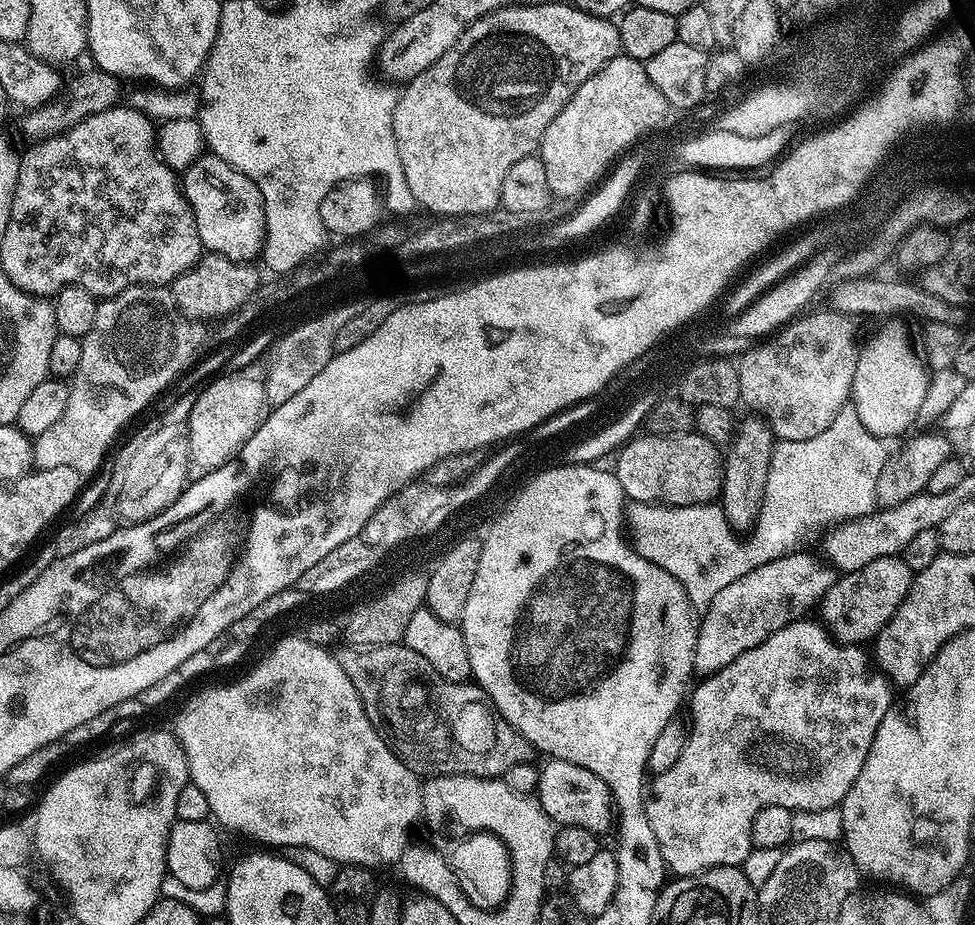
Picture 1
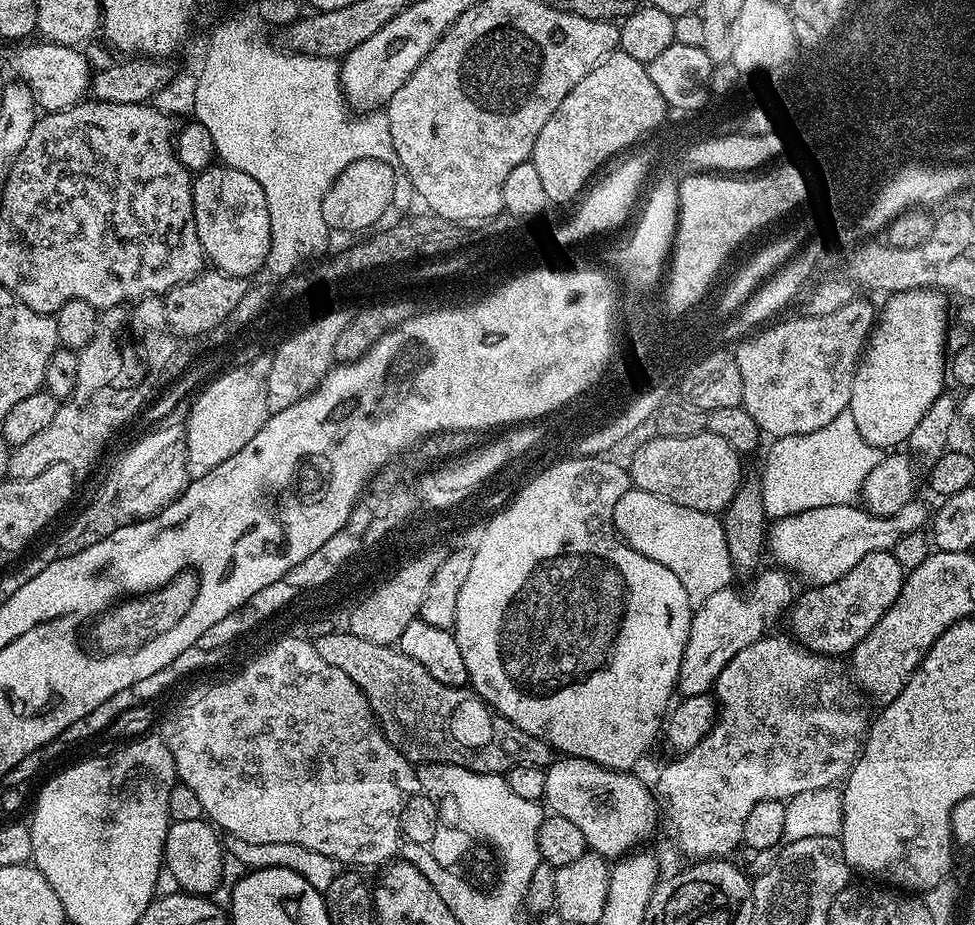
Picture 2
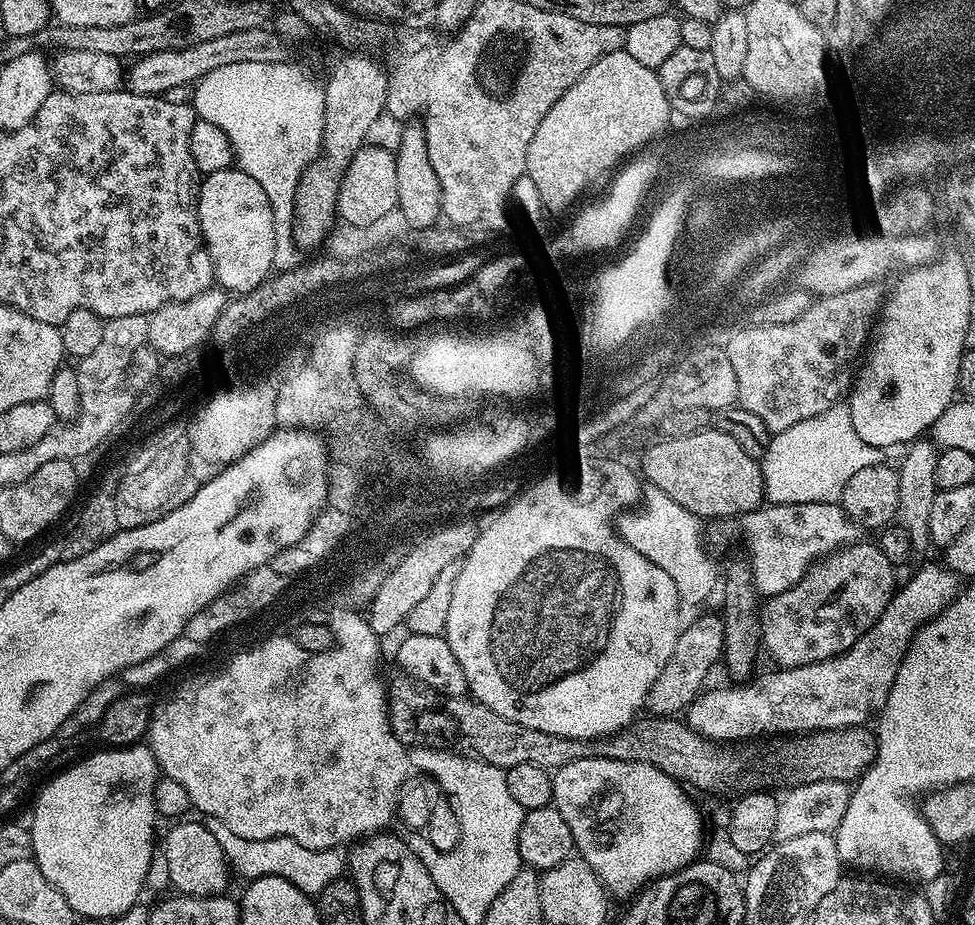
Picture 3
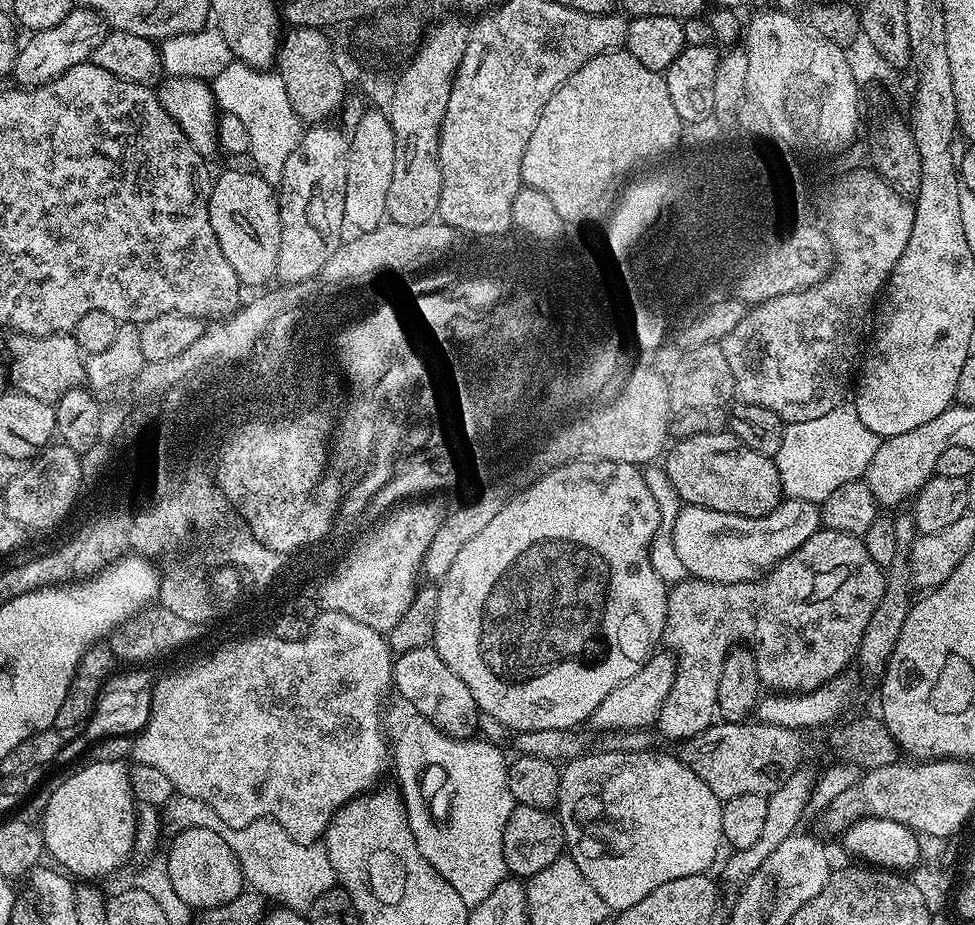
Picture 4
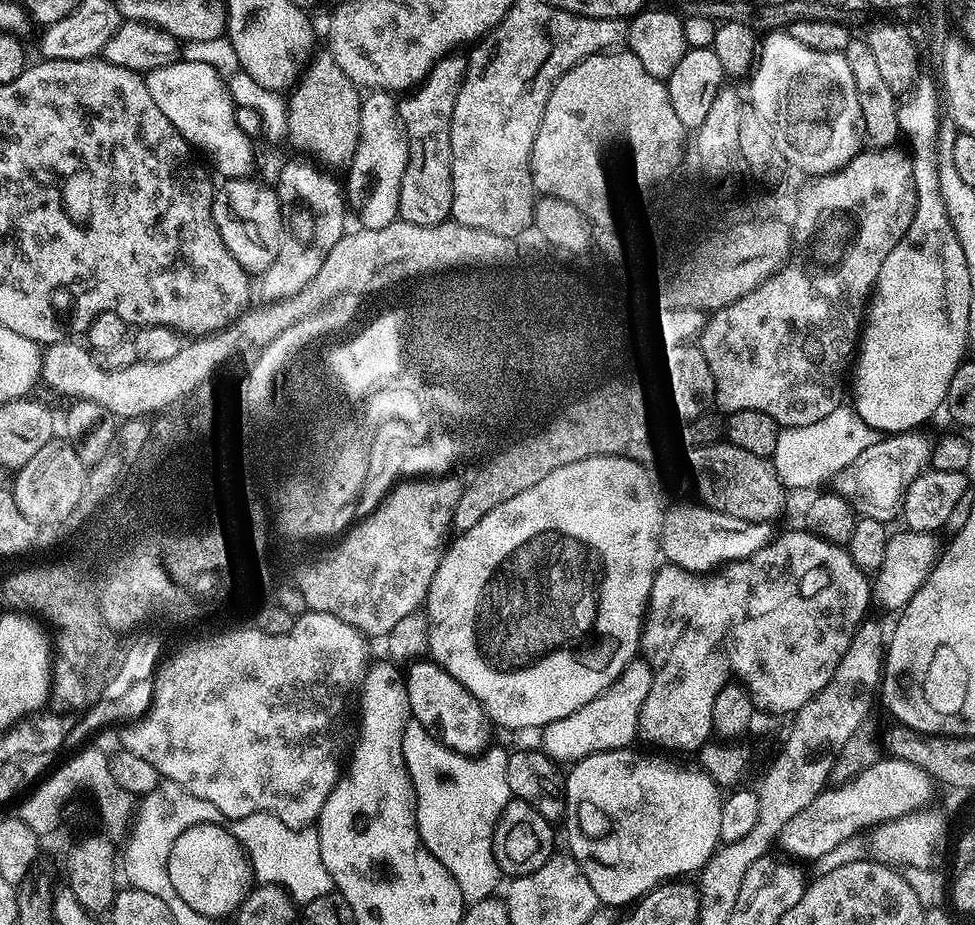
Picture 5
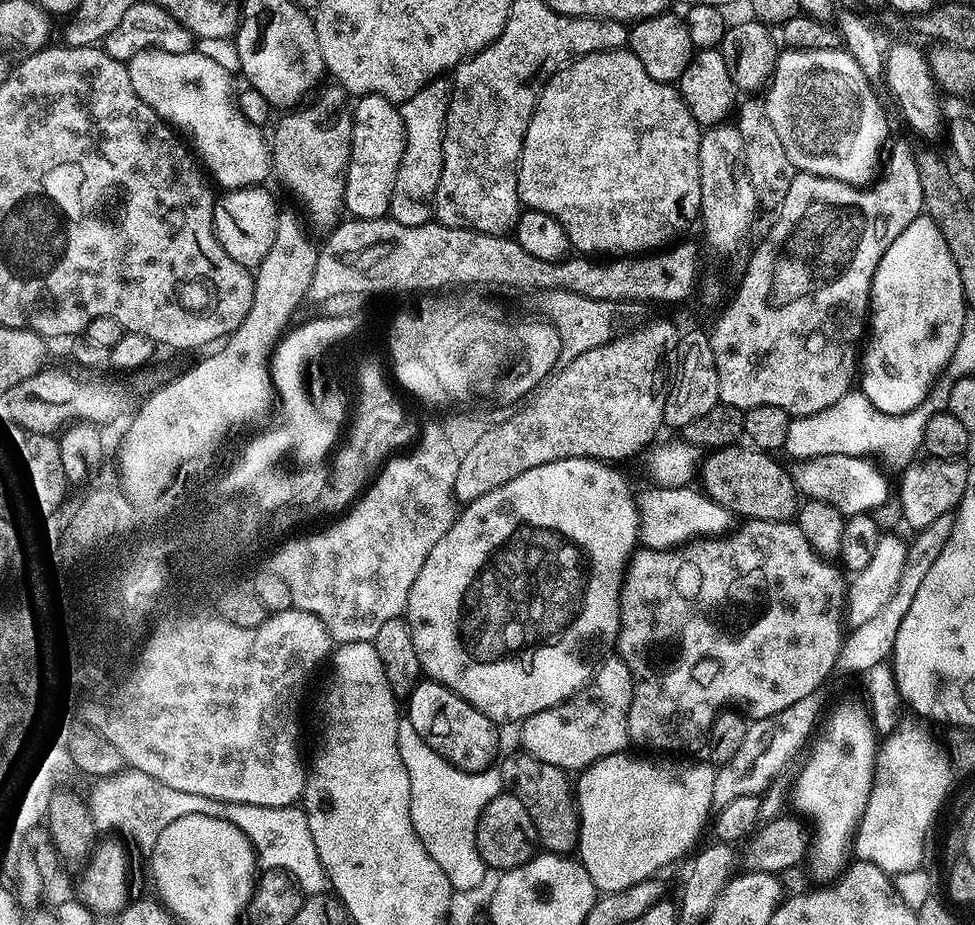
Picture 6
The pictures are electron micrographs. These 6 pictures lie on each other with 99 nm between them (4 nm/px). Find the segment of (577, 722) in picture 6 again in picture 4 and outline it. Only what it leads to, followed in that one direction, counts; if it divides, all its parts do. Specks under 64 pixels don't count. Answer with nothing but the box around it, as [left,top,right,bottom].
[590,651,676,733]

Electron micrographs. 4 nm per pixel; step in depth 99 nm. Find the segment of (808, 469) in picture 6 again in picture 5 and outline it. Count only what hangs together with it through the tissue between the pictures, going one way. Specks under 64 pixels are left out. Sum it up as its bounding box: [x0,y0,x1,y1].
[830,431,930,524]

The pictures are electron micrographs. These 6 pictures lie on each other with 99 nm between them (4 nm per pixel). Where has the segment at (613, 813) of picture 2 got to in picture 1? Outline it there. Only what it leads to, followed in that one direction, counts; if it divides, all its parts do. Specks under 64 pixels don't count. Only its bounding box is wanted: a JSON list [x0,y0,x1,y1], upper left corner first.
[538,759,610,833]

